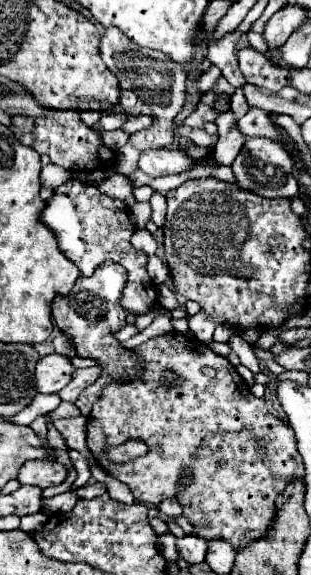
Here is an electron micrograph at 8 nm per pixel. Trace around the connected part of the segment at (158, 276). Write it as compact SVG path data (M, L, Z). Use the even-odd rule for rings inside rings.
M149 256L147 272L149 272L149 276L151 276L151 280L153 280L155 284L163 284L165 278L167 278L167 274L169 274L169 268L167 268L167 264L165 264L163 260L159 260L157 256Z

